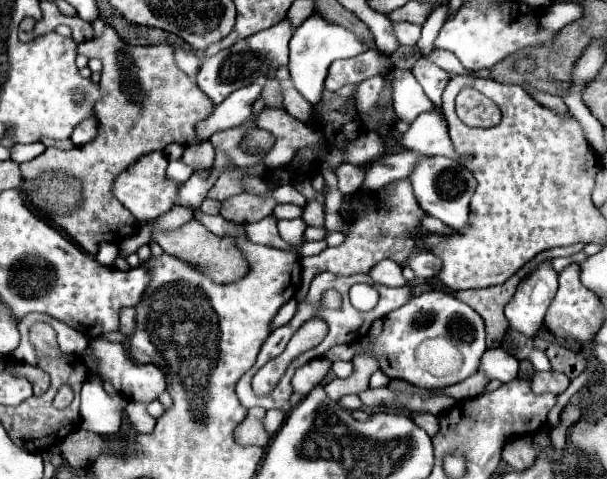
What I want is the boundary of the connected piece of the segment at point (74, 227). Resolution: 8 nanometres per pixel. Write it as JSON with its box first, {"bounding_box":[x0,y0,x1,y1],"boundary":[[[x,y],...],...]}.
{"bounding_box":[20,25,212,255],"boundary":[[[106,25],[100,39],[78,43],[78,53],[100,57],[104,65],[102,91],[106,91],[106,99],[96,105],[100,123],[98,135],[88,145],[70,151],[48,147],[36,159],[22,163],[20,169],[24,179],[22,191],[36,211],[50,223],[54,221],[86,253],[94,255],[100,241],[120,243],[142,227],[142,223],[114,199],[112,181],[144,153],[162,151],[174,141],[182,141],[182,145],[194,141],[194,127],[210,115],[212,101],[178,69],[170,45],[134,47],[124,43],[118,33]]]}

